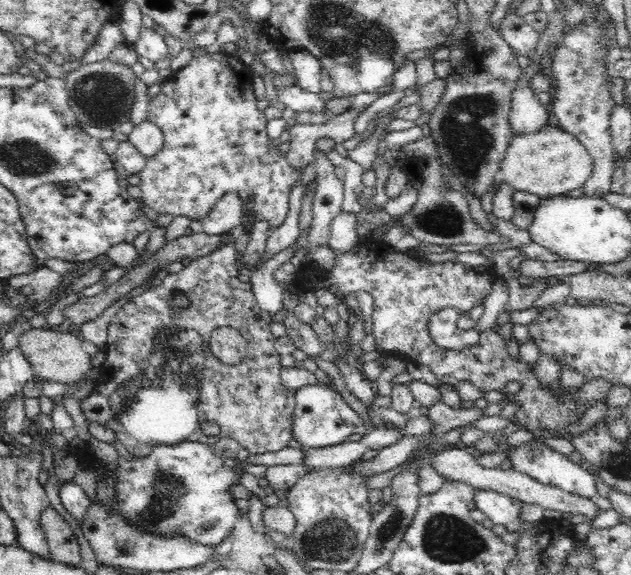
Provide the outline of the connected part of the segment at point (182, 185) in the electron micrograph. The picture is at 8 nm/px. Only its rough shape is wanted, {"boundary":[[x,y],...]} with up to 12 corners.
{"boundary":[[220,50],[152,98],[139,172],[158,215],[224,194],[279,227],[304,168],[270,144],[254,75]]}

